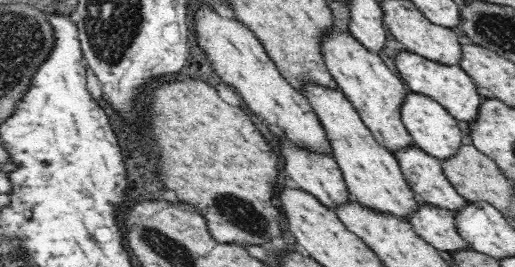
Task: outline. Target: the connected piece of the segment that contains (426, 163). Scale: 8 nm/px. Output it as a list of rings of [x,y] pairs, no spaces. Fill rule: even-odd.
[[[406,146],[393,153],[403,171],[407,184],[422,203],[451,212],[466,205],[467,199],[456,193],[446,179],[438,158],[418,146]]]

